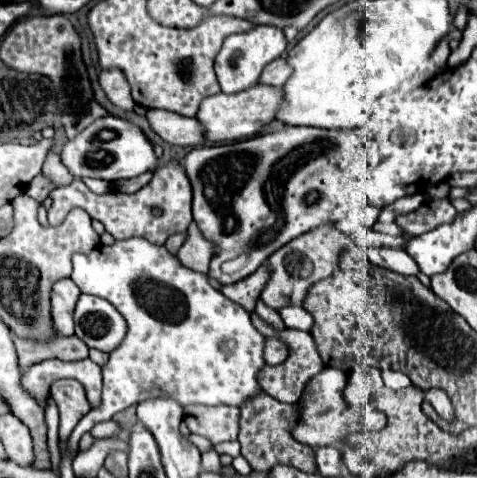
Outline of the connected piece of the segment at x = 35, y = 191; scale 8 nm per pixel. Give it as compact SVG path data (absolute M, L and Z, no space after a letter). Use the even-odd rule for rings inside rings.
M36 176L32 182L30 182L30 186L26 188L26 192L32 196L32 198L36 198L38 202L42 202L42 200L46 200L46 196L48 196L48 192L54 188L54 184L50 184L48 180L44 180L42 176Z

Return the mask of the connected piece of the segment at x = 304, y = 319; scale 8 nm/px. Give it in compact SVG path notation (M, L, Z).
M288 306L280 310L280 316L284 320L286 326L290 328L300 328L300 330L310 330L314 318L308 310L304 310L302 306Z

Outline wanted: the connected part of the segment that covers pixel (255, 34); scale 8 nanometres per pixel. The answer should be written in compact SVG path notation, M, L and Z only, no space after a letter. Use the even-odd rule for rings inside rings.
M256 26L250 32L228 36L224 40L224 46L218 52L216 64L214 64L222 92L236 94L236 92L248 90L254 84L258 84L264 66L270 64L272 60L276 60L278 56L282 56L284 50L286 50L286 38L284 38L284 32L278 30L276 26Z

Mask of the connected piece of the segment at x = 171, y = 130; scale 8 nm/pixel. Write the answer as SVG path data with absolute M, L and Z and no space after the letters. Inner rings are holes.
M148 110L146 118L152 126L152 130L166 142L187 147L196 144L206 144L205 132L202 131L202 124L198 118L180 116L166 110Z

